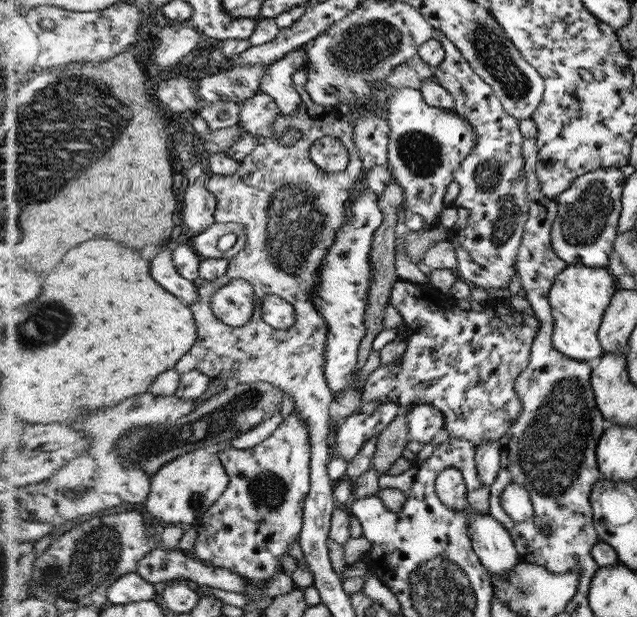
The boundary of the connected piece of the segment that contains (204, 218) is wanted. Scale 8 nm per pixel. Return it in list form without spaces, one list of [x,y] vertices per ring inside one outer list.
[[[204,180],[190,183],[185,192],[184,223],[190,228],[190,237],[208,231],[216,224],[218,198],[205,188]]]

